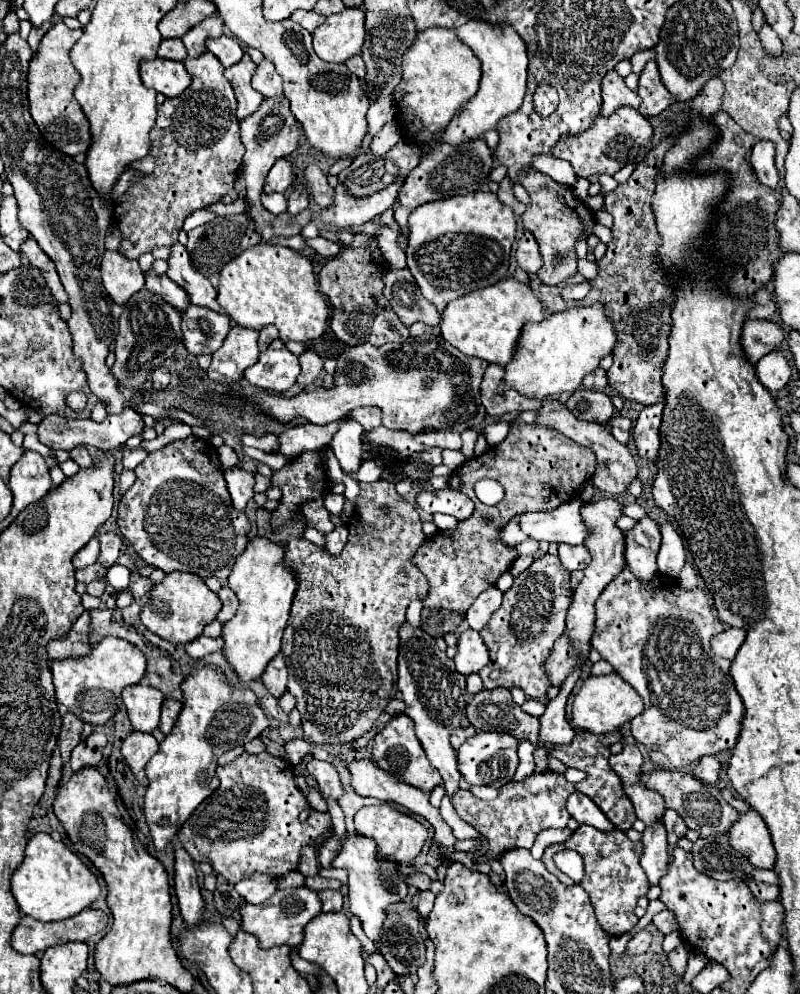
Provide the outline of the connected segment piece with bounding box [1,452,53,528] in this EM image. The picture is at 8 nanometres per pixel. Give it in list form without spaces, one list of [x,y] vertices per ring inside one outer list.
[[[25,452],[23,458],[11,468],[9,488],[13,492],[13,508],[11,514],[1,522],[5,528],[25,506],[43,498],[53,488],[49,468],[43,456],[37,452]]]

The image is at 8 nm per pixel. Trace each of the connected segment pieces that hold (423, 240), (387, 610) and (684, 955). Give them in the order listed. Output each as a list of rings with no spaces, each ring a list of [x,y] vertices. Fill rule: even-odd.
[[[477,190],[465,196],[427,202],[409,216],[407,268],[423,296],[441,312],[451,300],[505,278],[515,230],[515,214],[493,192]]]
[[[371,482],[371,484],[361,484],[361,492],[359,498],[355,498],[355,514],[349,520],[349,540],[345,544],[345,548],[337,554],[331,556],[325,548],[319,548],[315,544],[311,544],[309,540],[303,538],[303,534],[299,534],[299,524],[295,522],[295,526],[283,526],[283,530],[275,530],[271,526],[271,510],[267,508],[257,508],[257,530],[259,536],[271,538],[279,544],[285,546],[287,550],[287,566],[291,570],[295,570],[299,586],[297,586],[297,594],[291,606],[291,616],[289,616],[289,624],[287,630],[283,634],[283,644],[281,644],[281,654],[285,656],[287,668],[289,668],[289,684],[287,690],[297,698],[297,710],[301,712],[301,728],[305,734],[305,740],[313,742],[313,744],[343,744],[343,742],[353,742],[355,738],[363,736],[365,732],[369,732],[375,724],[375,720],[379,718],[379,714],[383,712],[383,708],[389,704],[389,700],[395,696],[397,692],[397,646],[399,646],[399,628],[405,622],[405,610],[409,606],[409,602],[413,600],[423,600],[427,596],[427,578],[421,574],[421,570],[411,562],[415,552],[419,550],[419,546],[425,542],[425,534],[421,530],[421,518],[419,512],[415,510],[413,504],[409,504],[403,496],[399,496],[395,492],[395,484],[391,482]],[[383,506],[387,506],[387,510],[391,510],[389,516],[385,516],[381,510]]]
[[[685,942],[667,954],[669,966],[671,966],[671,970],[673,970],[673,974],[675,974],[675,976],[679,976],[679,978],[681,978],[681,976],[685,974],[687,958],[689,958],[689,946],[687,946]]]

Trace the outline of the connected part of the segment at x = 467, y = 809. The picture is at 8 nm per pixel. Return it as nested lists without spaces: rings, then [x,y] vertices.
[[[531,774],[521,782],[507,782],[495,800],[479,800],[469,790],[459,790],[451,804],[457,810],[459,818],[471,824],[479,832],[479,840],[487,840],[487,846],[479,844],[473,854],[473,862],[487,862],[489,858],[499,860],[503,850],[525,848],[529,850],[539,832],[547,828],[565,828],[569,822],[569,812],[565,808],[567,796],[575,792],[573,784],[565,780],[563,774]]]

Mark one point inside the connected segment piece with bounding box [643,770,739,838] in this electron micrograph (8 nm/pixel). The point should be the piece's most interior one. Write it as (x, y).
(702, 806)

